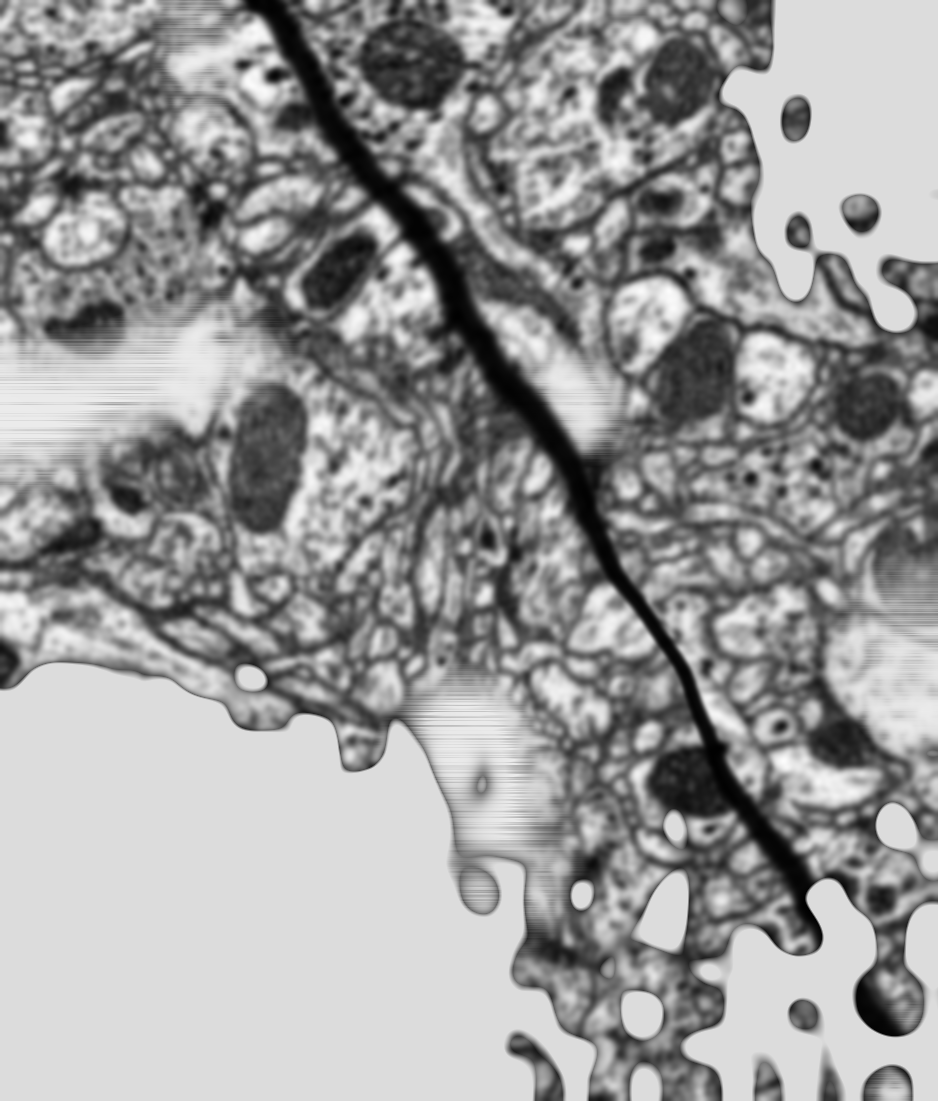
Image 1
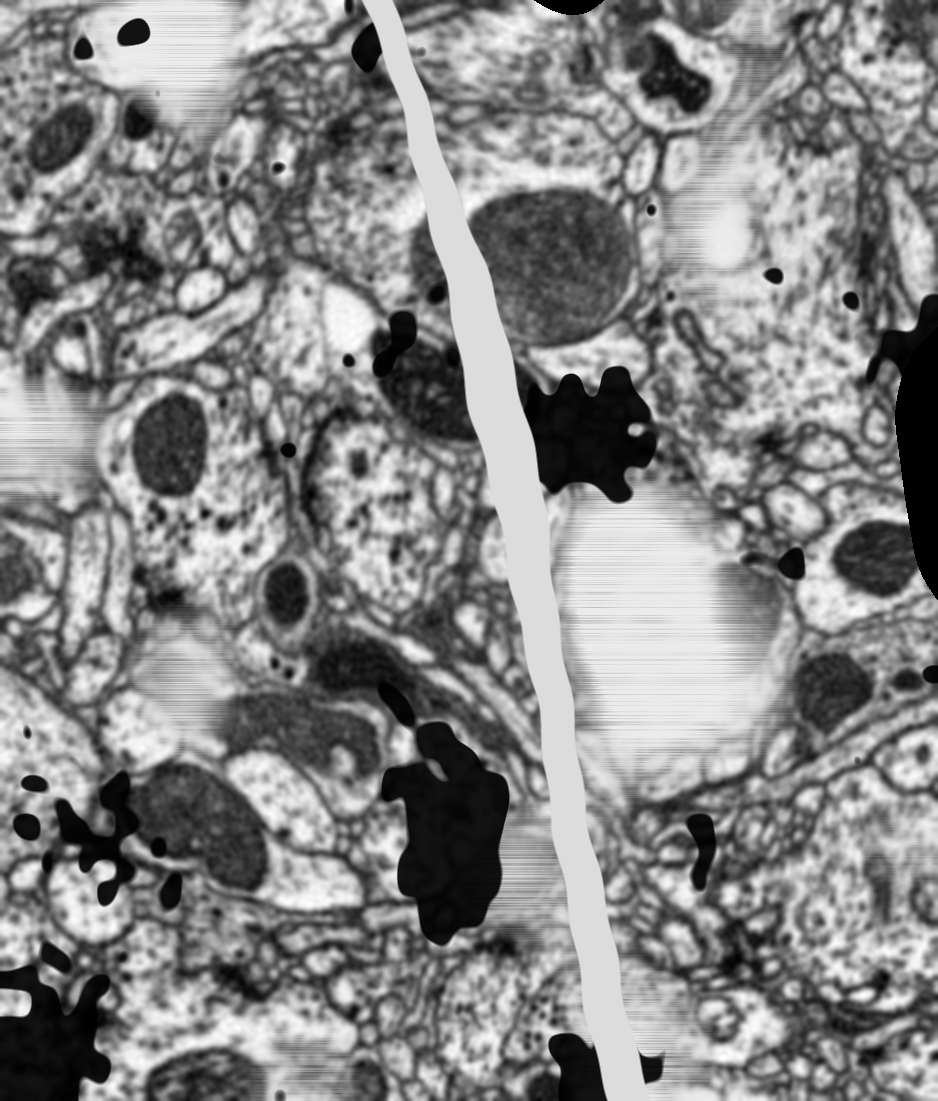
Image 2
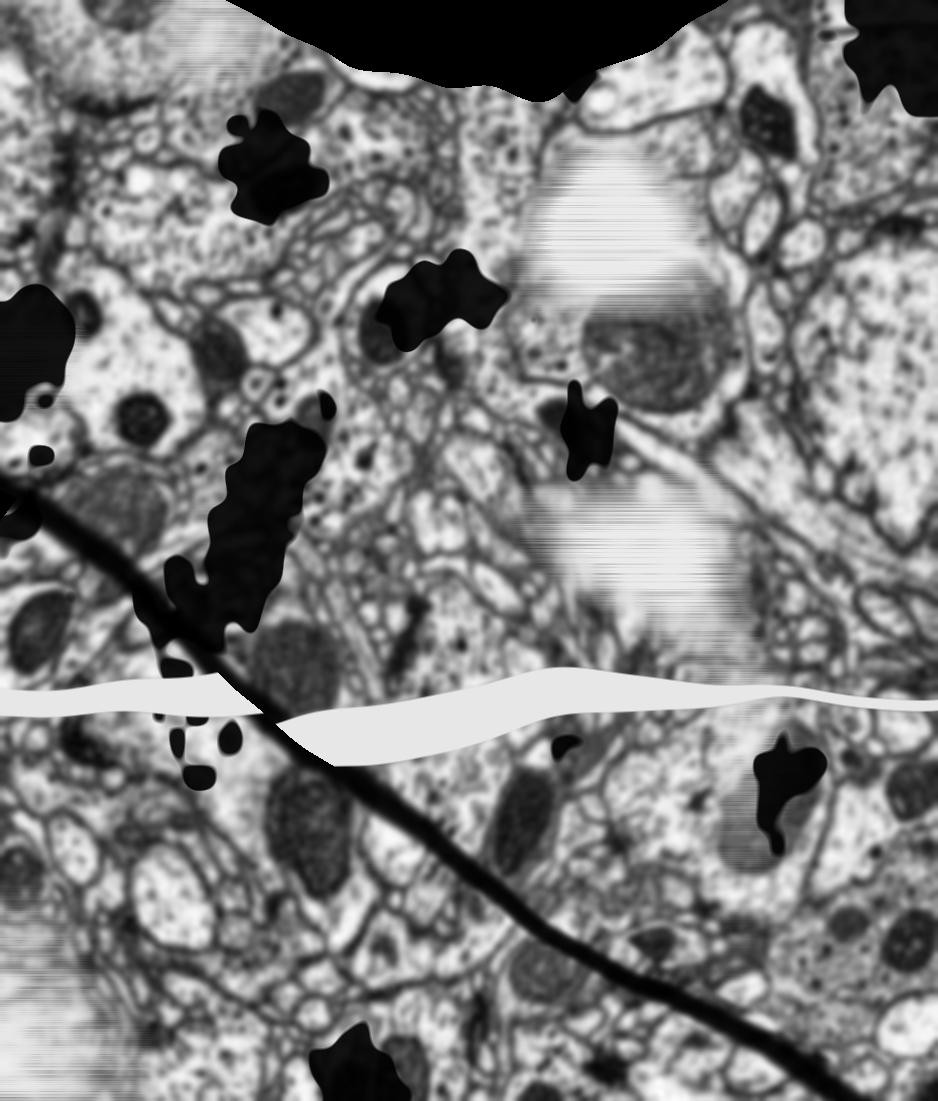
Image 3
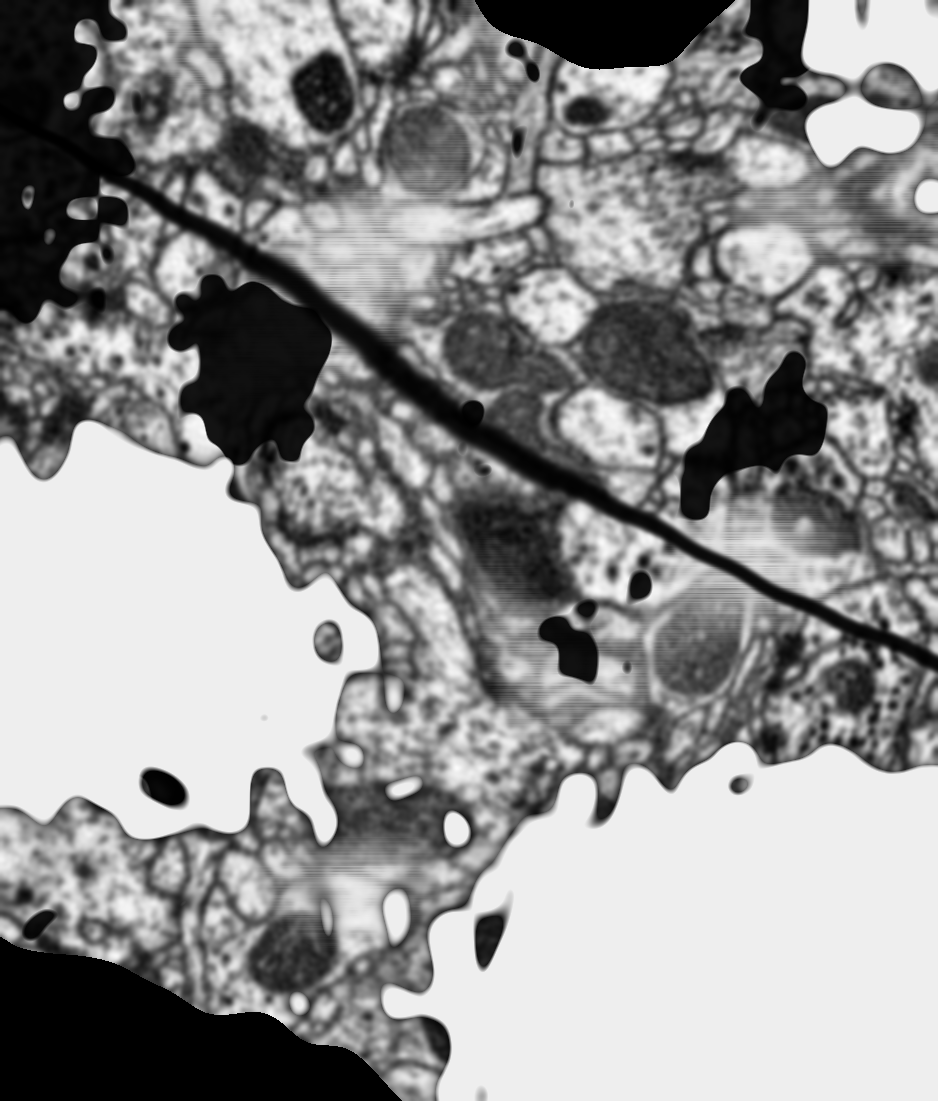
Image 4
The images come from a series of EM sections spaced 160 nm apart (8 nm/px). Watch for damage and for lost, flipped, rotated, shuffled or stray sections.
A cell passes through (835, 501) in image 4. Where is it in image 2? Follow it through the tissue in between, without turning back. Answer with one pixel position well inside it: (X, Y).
(355, 991)

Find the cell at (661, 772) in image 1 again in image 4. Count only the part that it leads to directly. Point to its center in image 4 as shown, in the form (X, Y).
(189, 270)

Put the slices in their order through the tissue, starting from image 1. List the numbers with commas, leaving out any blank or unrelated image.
1, 3, 4, 2

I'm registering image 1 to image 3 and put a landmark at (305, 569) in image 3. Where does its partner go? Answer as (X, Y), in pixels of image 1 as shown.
(702, 517)

